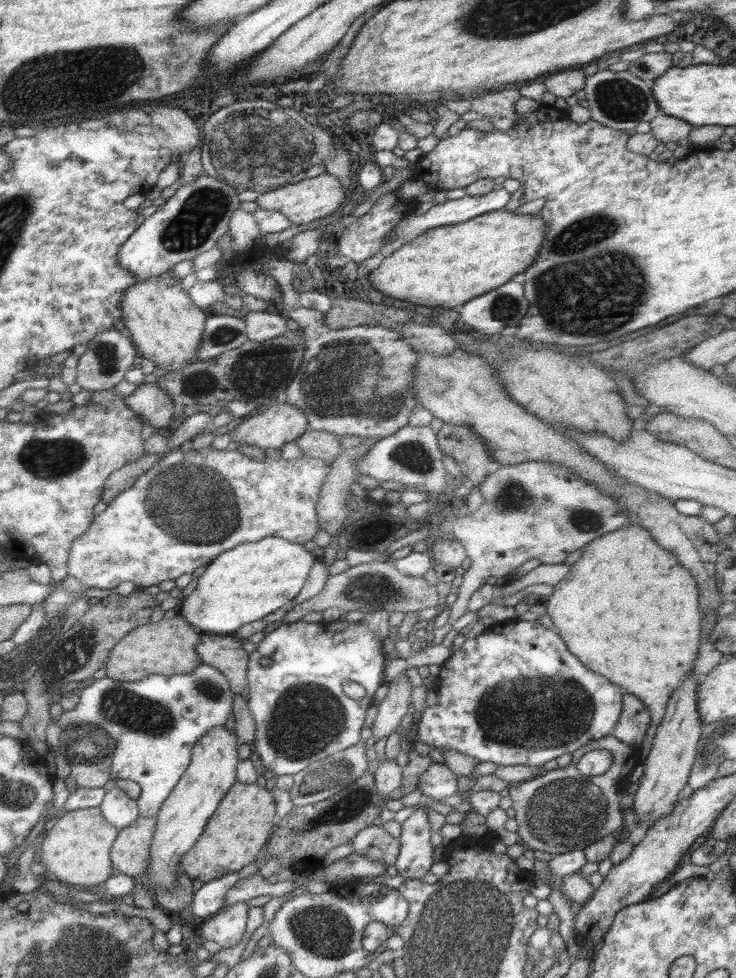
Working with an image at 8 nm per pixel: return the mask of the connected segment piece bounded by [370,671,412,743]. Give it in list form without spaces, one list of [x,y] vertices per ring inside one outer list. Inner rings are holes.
[[[401,671],[389,682],[387,695],[377,706],[377,714],[371,728],[371,743],[396,732],[401,718],[406,716],[411,701],[411,686],[405,671]]]

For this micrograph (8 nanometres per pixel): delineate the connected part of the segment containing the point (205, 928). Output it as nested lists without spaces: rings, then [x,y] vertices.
[[[245,902],[225,906],[202,921],[199,925],[200,937],[203,941],[216,942],[222,949],[235,946],[243,938],[248,908]]]

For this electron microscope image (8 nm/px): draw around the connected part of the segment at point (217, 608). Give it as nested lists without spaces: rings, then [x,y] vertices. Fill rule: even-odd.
[[[267,536],[257,542],[238,544],[218,554],[198,576],[194,591],[180,598],[177,614],[204,634],[233,635],[244,624],[263,618],[266,614],[289,604],[307,580],[319,553],[307,551],[303,545],[287,542],[281,537]]]

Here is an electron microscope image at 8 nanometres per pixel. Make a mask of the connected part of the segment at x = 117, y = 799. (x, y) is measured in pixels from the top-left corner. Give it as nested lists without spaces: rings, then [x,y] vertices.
[[[112,785],[108,786],[98,807],[101,817],[118,832],[129,827],[139,816],[136,800],[129,798],[122,790]]]

